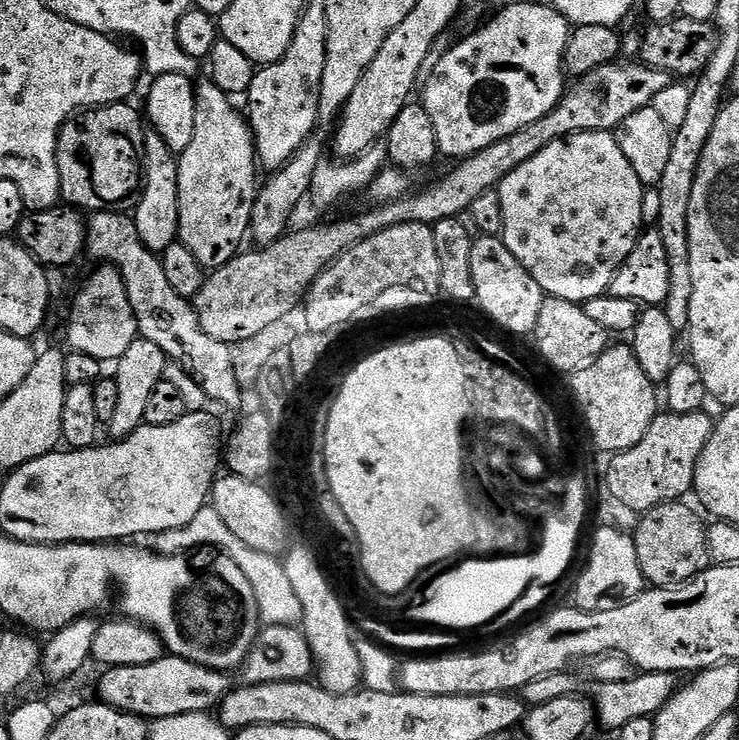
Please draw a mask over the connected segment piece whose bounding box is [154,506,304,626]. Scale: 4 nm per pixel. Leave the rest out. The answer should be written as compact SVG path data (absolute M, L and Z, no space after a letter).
M211 506L198 510L198 514L194 514L194 522L190 522L186 526L156 533L154 543L156 543L154 544L155 551L159 552L161 556L178 556L187 553L189 551L187 548L196 548L199 544L213 544L214 547L220 548L216 550L227 554L239 566L242 574L246 574L246 578L254 590L254 598L260 607L261 621L265 625L291 624L296 626L303 621L304 607L298 594L294 594L294 586L290 586L290 578L286 578L283 563L276 556L268 556L264 552L246 546L246 542L242 542L242 538L233 534L226 527L226 522L222 522L222 518L218 518L218 510L214 510Z

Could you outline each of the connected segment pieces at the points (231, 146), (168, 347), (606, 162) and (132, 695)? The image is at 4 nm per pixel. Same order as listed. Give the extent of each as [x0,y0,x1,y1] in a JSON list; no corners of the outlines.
[[178,78,258,270],[86,212,242,404],[498,132,645,306],[99,654,234,722]]

